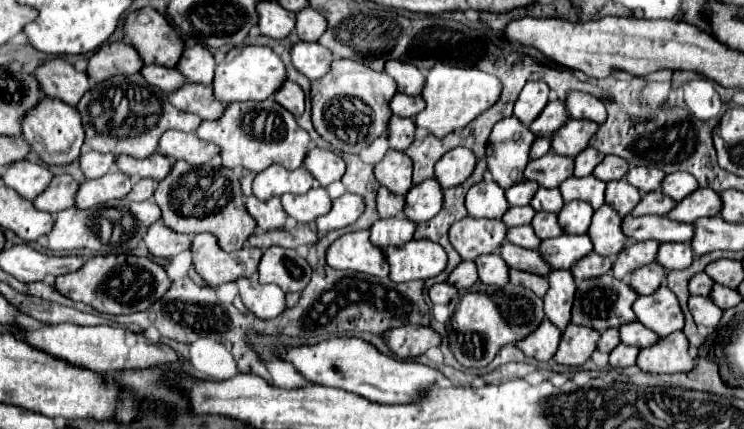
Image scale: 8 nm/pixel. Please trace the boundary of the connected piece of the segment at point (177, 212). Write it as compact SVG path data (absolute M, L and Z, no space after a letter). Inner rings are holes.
M183 160L175 162L173 172L159 182L159 188L155 192L155 202L163 212L163 222L175 230L175 232L185 232L185 234L201 234L201 232L211 232L219 236L219 244L225 252L235 252L241 250L247 242L247 238L255 232L257 224L251 218L251 214L245 208L239 176L225 166L191 166L185 164ZM185 176L185 196L177 194L177 184Z

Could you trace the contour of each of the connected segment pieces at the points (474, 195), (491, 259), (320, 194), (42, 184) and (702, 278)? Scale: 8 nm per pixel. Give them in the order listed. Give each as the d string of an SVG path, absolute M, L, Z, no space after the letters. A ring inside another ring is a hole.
M489 180L489 182L479 182L471 186L465 198L465 206L469 216L473 218L497 218L501 220L503 214L509 210L509 202L505 198L505 190Z
M487 254L479 256L475 260L477 270L479 270L479 280L489 286L503 288L509 282L509 266L499 254Z
M321 186L311 188L311 192L305 196L281 196L281 204L285 212L301 224L311 224L315 222L315 218L331 210L331 198Z
M23 160L21 164L11 164L7 168L7 172L1 176L1 180L9 188L13 188L21 196L25 196L27 200L35 200L39 194L43 194L47 190L47 186L53 180L53 174L41 164Z
M701 272L701 274L693 276L693 280L689 282L689 292L697 294L697 296L709 296L713 290L713 284L715 282L705 272Z

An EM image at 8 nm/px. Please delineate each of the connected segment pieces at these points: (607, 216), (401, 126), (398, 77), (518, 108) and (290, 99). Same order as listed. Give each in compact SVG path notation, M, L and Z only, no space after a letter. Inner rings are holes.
M601 206L593 214L593 222L589 226L589 238L595 246L595 252L601 256L615 258L625 246L627 246L627 236L621 230L623 218L611 208L611 206Z
M391 116L389 120L389 142L395 150L407 150L415 140L415 122L411 118Z
M389 60L385 64L385 72L397 82L399 92L409 94L409 96L419 96L423 86L425 86L425 76L421 70L417 70L413 64L399 62L399 60Z
M543 80L525 84L525 88L521 90L517 104L515 104L515 116L525 126L529 126L547 106L547 96L549 96L549 86Z
M285 80L281 92L277 92L277 96L273 96L283 108L287 108L293 116L301 116L303 110L305 110L305 94L303 90L291 82L291 80Z

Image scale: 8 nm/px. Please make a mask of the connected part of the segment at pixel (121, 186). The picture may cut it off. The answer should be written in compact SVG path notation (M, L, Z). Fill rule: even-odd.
M109 172L97 180L85 180L77 192L77 208L91 208L115 198L125 198L133 188L133 182L123 172Z

